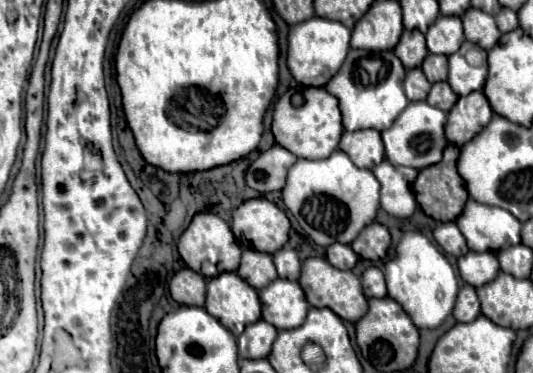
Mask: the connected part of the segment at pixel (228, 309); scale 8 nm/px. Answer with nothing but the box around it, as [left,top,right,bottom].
[206,273,260,337]

